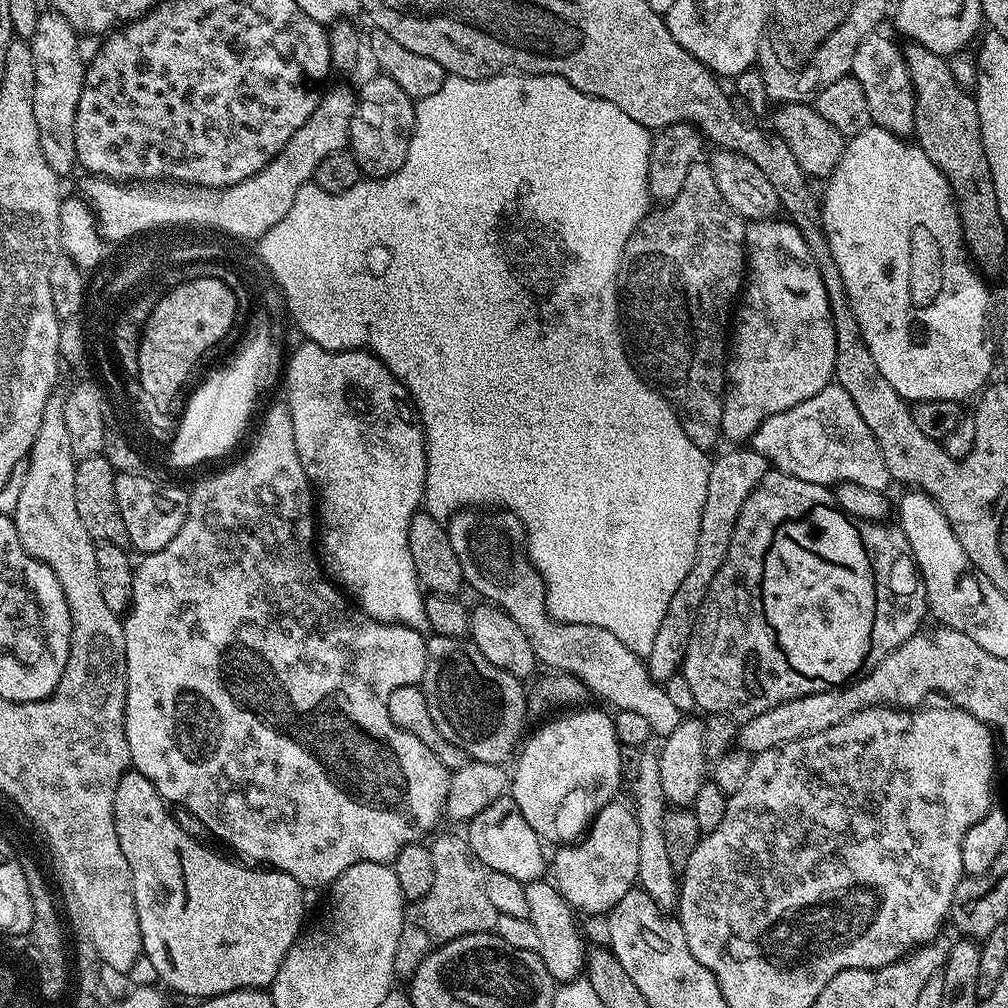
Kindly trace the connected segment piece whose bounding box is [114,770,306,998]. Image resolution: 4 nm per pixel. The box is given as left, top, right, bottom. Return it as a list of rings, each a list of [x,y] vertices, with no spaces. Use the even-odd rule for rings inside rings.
[[[129,770],[125,772],[122,782],[118,782],[118,790],[114,794],[114,830],[118,830],[118,846],[122,846],[122,854],[126,854],[126,862],[130,866],[132,875],[132,889],[134,890],[134,902],[138,910],[138,926],[142,930],[143,955],[153,963],[157,977],[163,979],[176,992],[184,996],[196,996],[195,998],[207,998],[220,996],[224,992],[233,992],[239,988],[267,989],[272,979],[278,974],[278,966],[282,966],[282,958],[291,950],[292,943],[298,939],[304,924],[304,896],[305,889],[301,888],[290,874],[265,870],[260,866],[249,866],[247,863],[235,864],[208,848],[203,848],[174,817],[171,816],[169,805],[160,797],[158,790],[140,772]]]

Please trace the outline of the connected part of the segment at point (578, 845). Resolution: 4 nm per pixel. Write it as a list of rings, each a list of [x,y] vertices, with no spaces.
[[[614,798],[592,819],[588,831],[575,842],[565,843],[556,853],[550,856],[550,876],[556,889],[564,895],[566,902],[580,914],[589,912],[592,916],[603,917],[612,911],[630,889],[638,884],[638,842],[640,841],[640,827],[636,817],[637,809],[631,803],[623,804],[620,798]]]

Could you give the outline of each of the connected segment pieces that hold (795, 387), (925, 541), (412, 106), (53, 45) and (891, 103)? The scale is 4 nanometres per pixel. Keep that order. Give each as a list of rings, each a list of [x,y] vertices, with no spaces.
[[[787,218],[754,220],[744,229],[744,250],[746,283],[742,288],[742,299],[734,312],[734,327],[730,332],[732,345],[726,364],[722,406],[722,436],[725,441],[732,440],[728,442],[751,441],[752,435],[766,418],[782,410],[790,410],[790,406],[798,406],[798,402],[806,402],[806,398],[814,398],[818,390],[833,383],[836,374],[836,339],[826,286],[822,286],[818,266],[806,242],[802,242],[802,234]]]
[[[908,490],[900,500],[900,520],[898,527],[903,530],[916,560],[916,568],[926,590],[928,612],[936,619],[937,625],[953,628],[959,632],[972,632],[972,596],[964,596],[964,580],[976,580],[976,568],[970,562],[962,542],[954,534],[946,514],[942,514],[936,501],[928,493],[919,490]]]
[[[376,74],[373,80],[365,82],[361,88],[358,88],[356,98],[356,109],[354,118],[350,122],[350,138],[348,139],[348,148],[352,156],[358,162],[361,173],[365,177],[374,180],[383,180],[385,176],[394,174],[406,162],[406,154],[410,150],[412,141],[412,131],[416,125],[416,104],[412,97],[398,86],[391,77],[383,74]]]
[[[55,10],[41,11],[38,30],[30,41],[34,54],[34,118],[38,122],[38,142],[42,146],[42,158],[57,176],[67,177],[67,172],[77,171],[74,146],[74,118],[78,110],[78,98],[84,85],[86,56],[80,53],[80,40],[75,28],[66,22],[62,13]]]
[[[880,35],[862,38],[858,50],[854,50],[851,75],[855,76],[866,94],[872,124],[890,130],[895,136],[908,138],[916,130],[916,95],[912,89],[912,79],[901,45],[896,45],[888,36]]]

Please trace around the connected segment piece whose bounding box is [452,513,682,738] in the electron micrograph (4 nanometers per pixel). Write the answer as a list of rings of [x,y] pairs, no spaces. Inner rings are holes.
[[[469,513],[459,516],[452,524],[452,542],[465,585],[472,587],[487,603],[498,605],[522,626],[526,638],[530,638],[530,646],[534,646],[537,661],[548,667],[545,669],[553,673],[567,672],[578,678],[593,697],[601,696],[605,705],[613,704],[613,709],[642,714],[657,737],[678,730],[682,719],[678,706],[670,703],[663,683],[650,678],[647,663],[641,657],[635,656],[602,626],[561,624],[548,613],[544,603],[544,575],[536,575],[522,555],[520,523],[510,516],[489,518]]]

